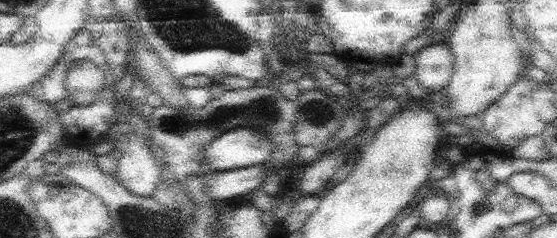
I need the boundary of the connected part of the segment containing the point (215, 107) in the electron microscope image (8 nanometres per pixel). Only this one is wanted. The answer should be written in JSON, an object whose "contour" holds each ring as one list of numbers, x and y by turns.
{"contour":[[270,85,270,87,250,87,250,89,236,89,236,91,224,91,218,99,210,99,204,107,172,107,172,105,154,105,154,111,150,115,150,135,152,141,164,151,164,159,172,169,172,175,178,183,184,183,190,175,198,173,202,167,204,153,208,145,224,135,226,131,234,129,252,129,266,139,272,141,272,155,262,165,268,171,268,177,262,181,260,191,272,199,280,197,280,189,284,185,278,179,278,169,292,165,296,159,300,145,296,141,296,101,286,99,282,95,282,89]]}

